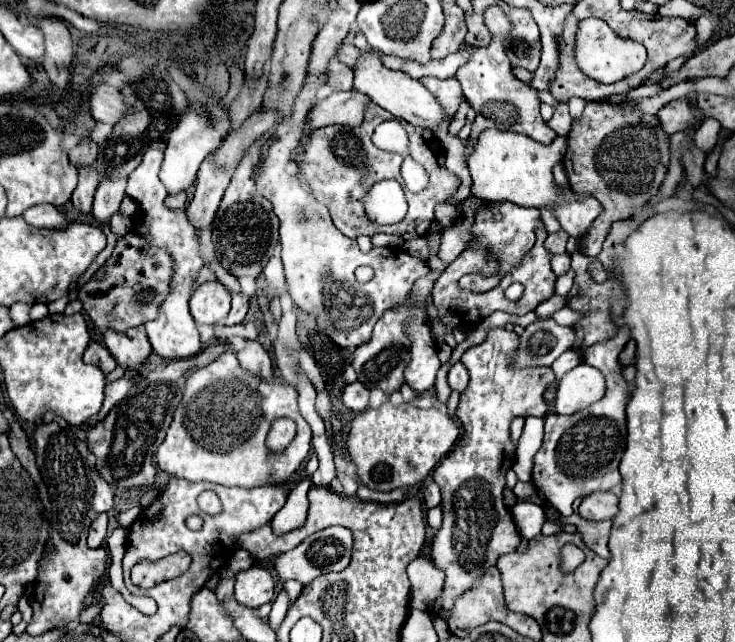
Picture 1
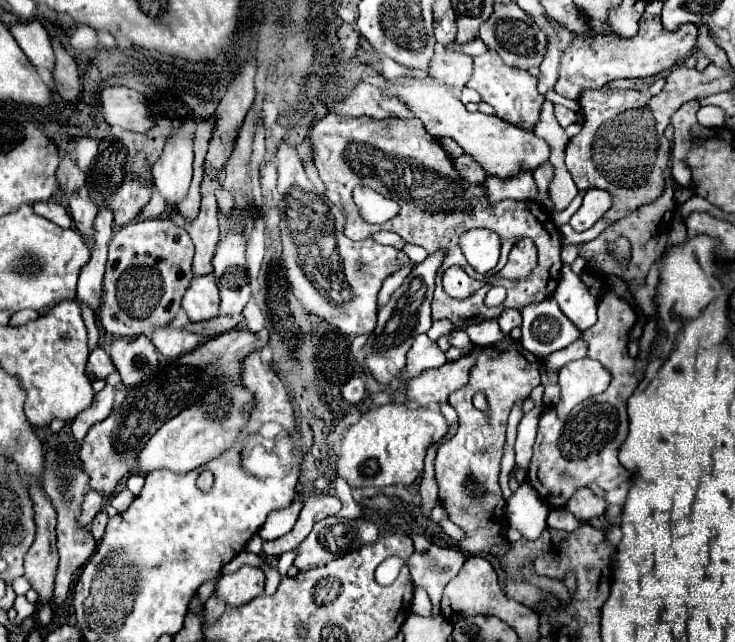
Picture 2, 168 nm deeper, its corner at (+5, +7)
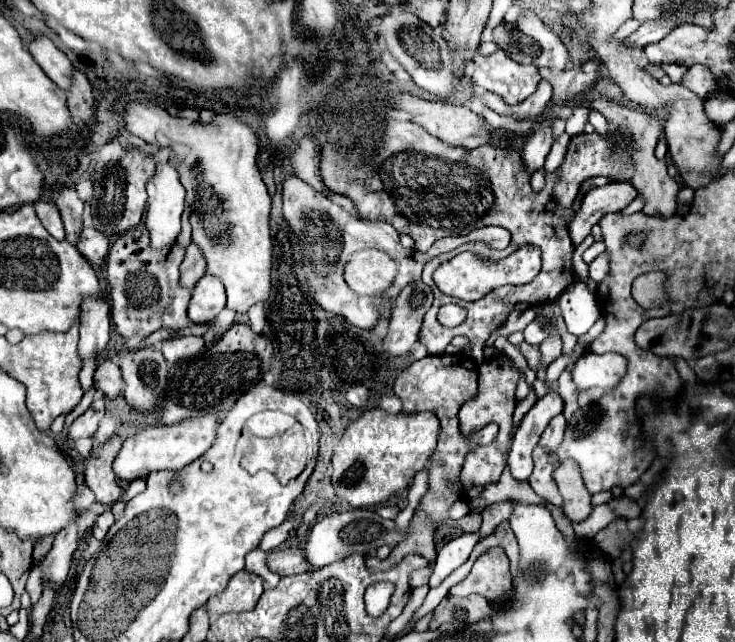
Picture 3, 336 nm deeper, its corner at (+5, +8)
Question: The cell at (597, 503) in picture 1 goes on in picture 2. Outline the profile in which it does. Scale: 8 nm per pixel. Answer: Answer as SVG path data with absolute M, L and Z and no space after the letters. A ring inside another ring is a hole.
M589 488L577 490L573 494L573 498L567 502L567 510L583 522L587 522L591 518L599 518L605 512L605 506L607 506L607 502L599 496L595 496Z

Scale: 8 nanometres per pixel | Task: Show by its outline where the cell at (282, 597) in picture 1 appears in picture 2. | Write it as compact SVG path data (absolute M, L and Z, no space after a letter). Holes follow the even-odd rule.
M295 550L286 552L280 556L277 569L282 578L287 575L289 568L293 565L295 557Z

